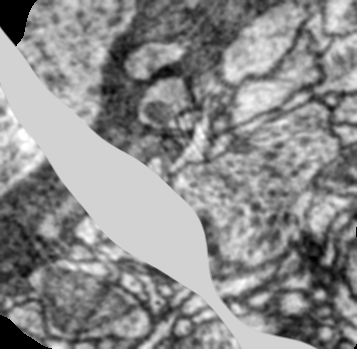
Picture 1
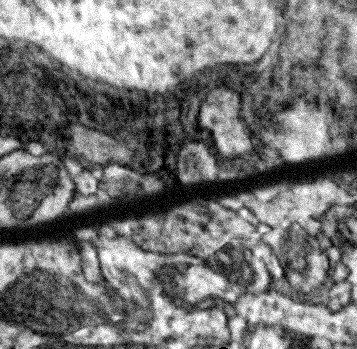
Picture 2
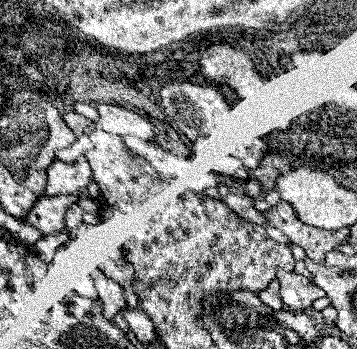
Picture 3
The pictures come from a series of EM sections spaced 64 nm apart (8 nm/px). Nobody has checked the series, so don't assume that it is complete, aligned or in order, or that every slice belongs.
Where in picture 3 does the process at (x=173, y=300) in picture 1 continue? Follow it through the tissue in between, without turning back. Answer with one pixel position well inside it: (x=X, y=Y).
(x=111, y=261)

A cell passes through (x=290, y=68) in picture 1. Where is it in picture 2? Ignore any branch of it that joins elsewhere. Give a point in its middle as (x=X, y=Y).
(x=306, y=203)

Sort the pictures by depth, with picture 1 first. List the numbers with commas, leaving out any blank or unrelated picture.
1, 3, 2

